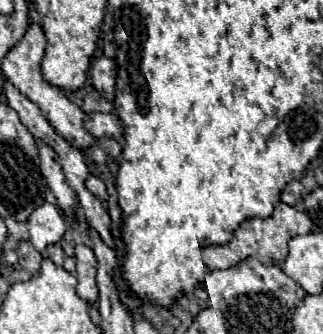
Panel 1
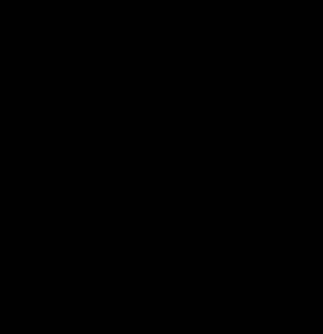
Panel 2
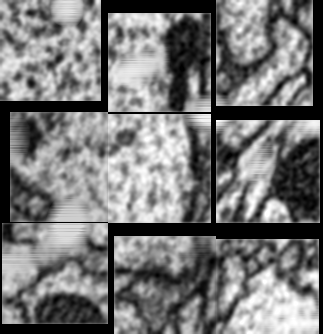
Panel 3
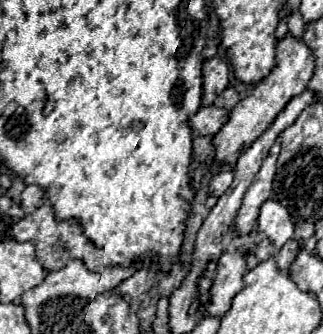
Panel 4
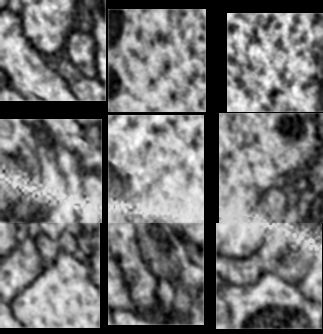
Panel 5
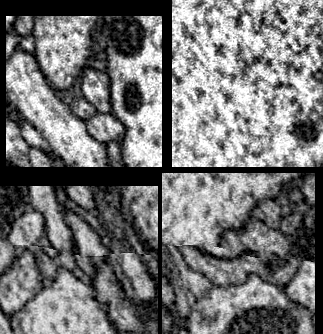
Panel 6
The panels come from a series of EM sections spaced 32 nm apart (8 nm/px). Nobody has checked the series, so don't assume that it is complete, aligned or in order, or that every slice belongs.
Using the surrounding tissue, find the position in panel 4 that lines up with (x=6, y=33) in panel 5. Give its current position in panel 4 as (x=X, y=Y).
(x=289, y=63)

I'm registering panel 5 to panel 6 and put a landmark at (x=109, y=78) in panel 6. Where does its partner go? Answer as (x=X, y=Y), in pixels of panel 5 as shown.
(x=96, y=42)

